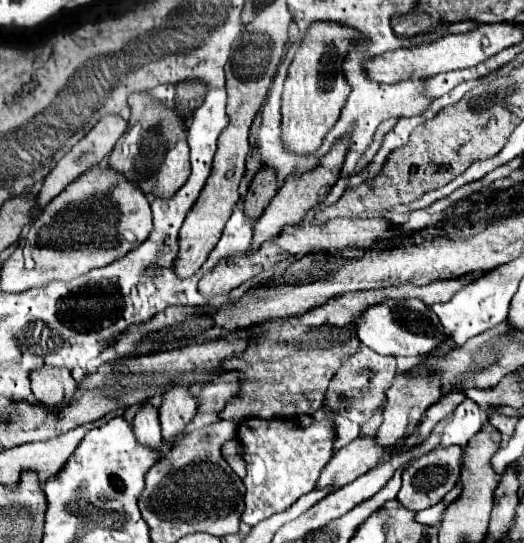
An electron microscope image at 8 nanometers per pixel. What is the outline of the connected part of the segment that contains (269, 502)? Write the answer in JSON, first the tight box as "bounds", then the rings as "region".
{"bounds":[235,406,337,524],"region":[[[321,406],[311,418],[313,422],[305,428],[283,418],[247,418],[239,424],[235,438],[241,444],[241,456],[245,460],[245,508],[239,516],[241,522],[257,524],[289,508],[297,498],[315,488],[321,470],[333,458],[337,412],[329,406]]]}

